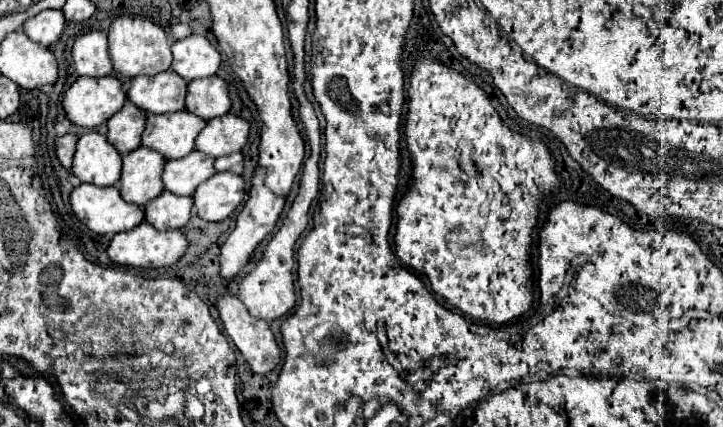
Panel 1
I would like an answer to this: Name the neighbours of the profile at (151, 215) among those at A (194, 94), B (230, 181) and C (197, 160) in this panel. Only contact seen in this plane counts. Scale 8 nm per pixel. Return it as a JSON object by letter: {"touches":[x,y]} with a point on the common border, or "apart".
{"A":"apart","B":{"touches":[193,204]},"C":{"touches":[177,194]}}

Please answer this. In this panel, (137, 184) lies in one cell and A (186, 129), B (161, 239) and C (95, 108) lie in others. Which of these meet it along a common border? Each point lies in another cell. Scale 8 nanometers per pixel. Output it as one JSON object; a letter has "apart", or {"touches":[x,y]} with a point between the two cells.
{"A":{"touches":[156,151]},"B":"apart","C":"apart"}

